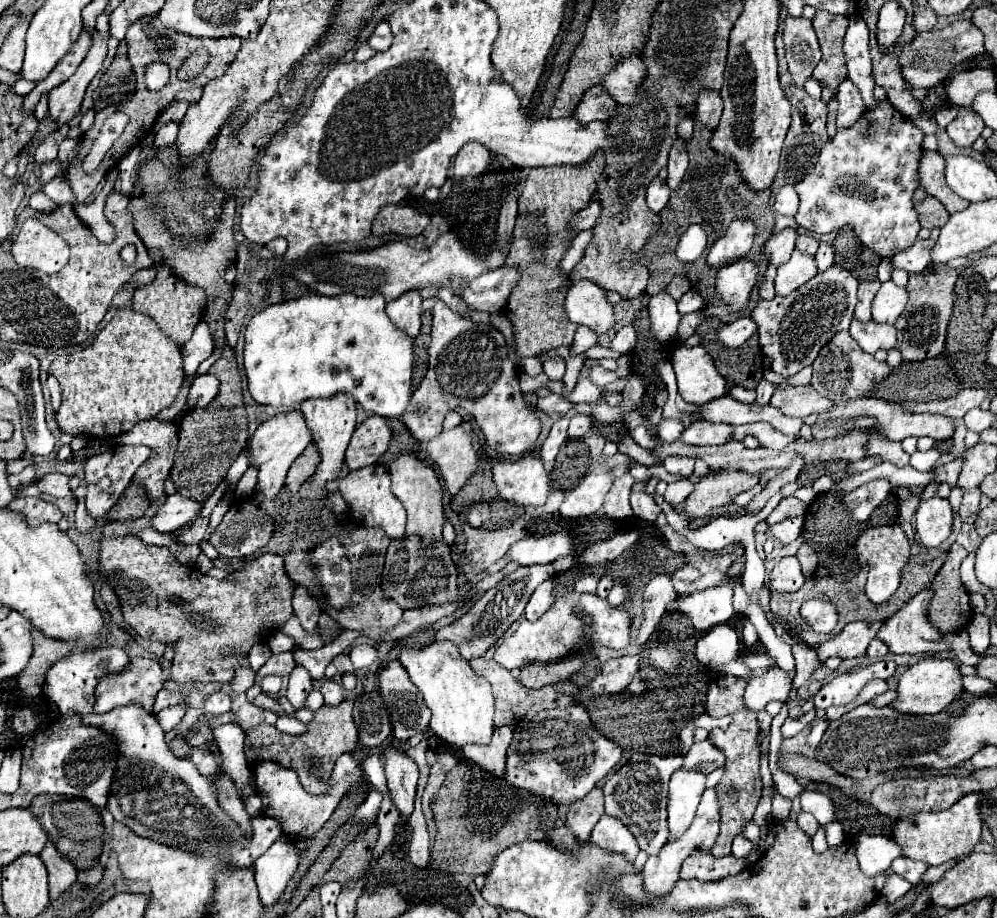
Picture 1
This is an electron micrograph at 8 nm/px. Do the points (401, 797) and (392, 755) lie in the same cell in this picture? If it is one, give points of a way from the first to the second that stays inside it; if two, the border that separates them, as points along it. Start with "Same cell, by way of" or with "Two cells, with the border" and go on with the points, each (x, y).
Same cell, by way of (399, 788)

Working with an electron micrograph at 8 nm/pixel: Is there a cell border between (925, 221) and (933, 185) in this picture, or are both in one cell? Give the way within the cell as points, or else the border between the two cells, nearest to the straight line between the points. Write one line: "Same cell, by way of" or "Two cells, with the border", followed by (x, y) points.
Two cells, with the border (918, 189), (922, 188), (928, 195), (941, 201), (949, 214)

